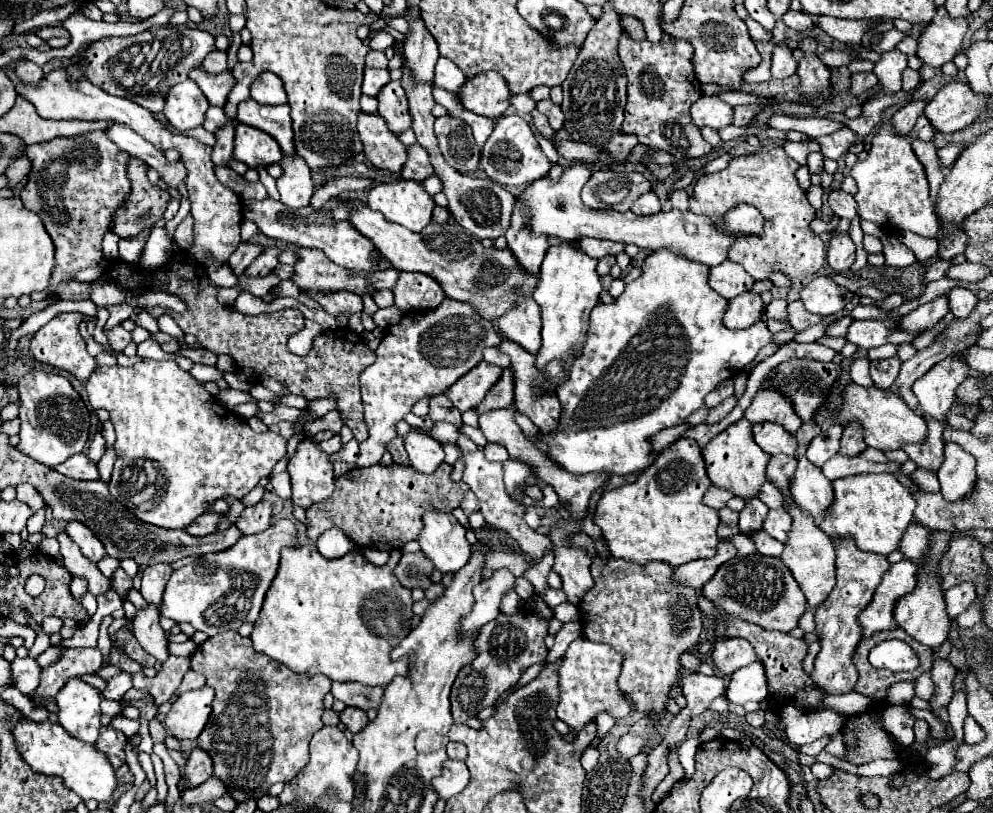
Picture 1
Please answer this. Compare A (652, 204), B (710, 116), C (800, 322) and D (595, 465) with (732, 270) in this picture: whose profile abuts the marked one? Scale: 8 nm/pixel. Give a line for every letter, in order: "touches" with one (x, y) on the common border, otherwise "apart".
A: apart
B: apart
C: apart
D: touches (712, 288)

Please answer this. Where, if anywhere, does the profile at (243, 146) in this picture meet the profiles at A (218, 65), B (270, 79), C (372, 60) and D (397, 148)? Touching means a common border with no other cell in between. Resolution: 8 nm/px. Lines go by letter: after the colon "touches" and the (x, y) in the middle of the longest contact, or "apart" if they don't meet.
A: apart
B: apart
C: apart
D: apart

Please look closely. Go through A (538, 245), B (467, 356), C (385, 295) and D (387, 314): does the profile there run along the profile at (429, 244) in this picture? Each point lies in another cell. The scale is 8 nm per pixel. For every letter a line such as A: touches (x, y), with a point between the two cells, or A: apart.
A: touches (519, 263)
B: touches (471, 308)
C: apart
D: apart

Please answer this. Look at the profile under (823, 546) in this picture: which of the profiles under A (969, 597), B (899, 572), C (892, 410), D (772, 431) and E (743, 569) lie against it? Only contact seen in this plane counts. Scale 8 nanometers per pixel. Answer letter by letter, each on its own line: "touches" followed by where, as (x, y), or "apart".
A: apart
B: apart
C: apart
D: apart
E: touches (795, 580)

